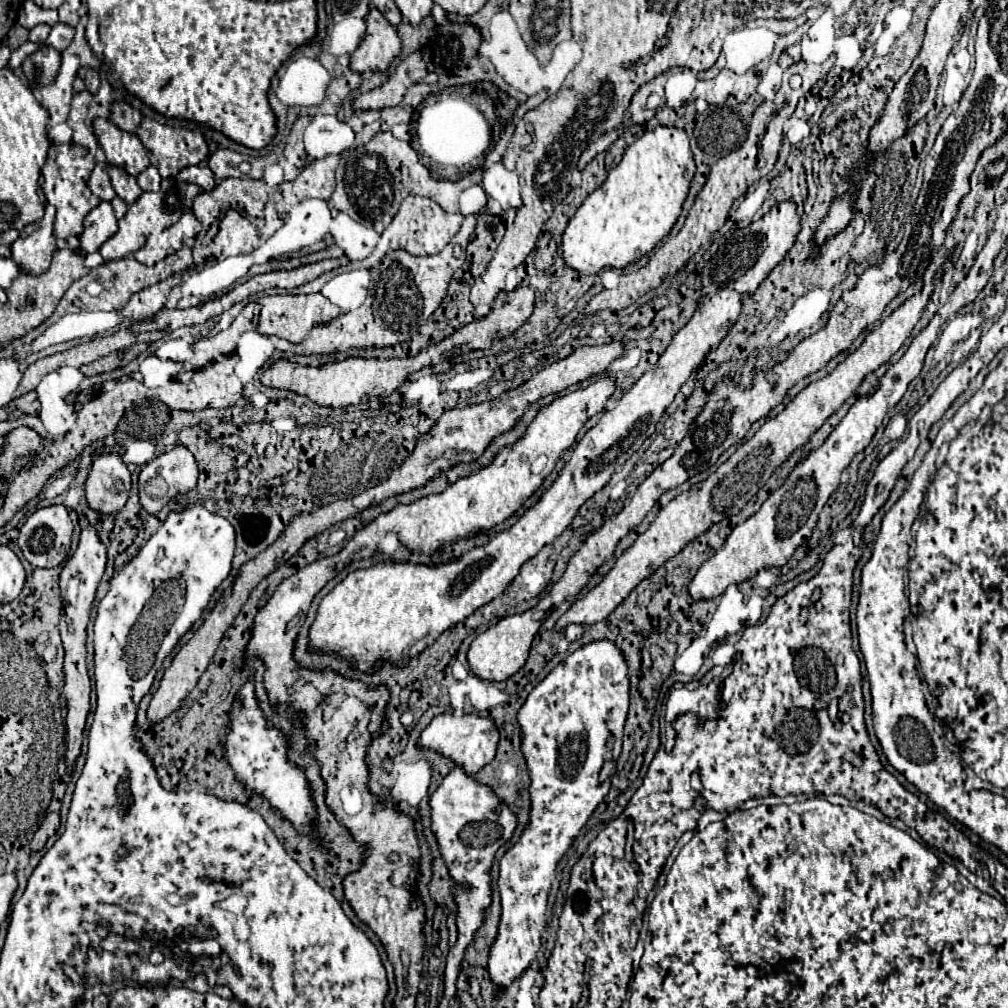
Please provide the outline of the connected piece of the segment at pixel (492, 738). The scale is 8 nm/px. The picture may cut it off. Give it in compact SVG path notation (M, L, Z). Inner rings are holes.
M443 713L443 715L437 715L423 729L417 745L423 749L437 751L439 755L443 755L443 757L451 759L455 765L459 765L467 775L475 775L481 767L485 767L495 757L497 741L499 741L499 733L497 733L497 727L493 725L491 719L481 717L477 713L461 715L461 717L451 715L451 713Z

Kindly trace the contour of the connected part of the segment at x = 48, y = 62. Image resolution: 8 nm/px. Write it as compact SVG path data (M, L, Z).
M43 45L39 51L23 59L21 69L29 87L45 87L55 81L59 65L61 53L51 45Z

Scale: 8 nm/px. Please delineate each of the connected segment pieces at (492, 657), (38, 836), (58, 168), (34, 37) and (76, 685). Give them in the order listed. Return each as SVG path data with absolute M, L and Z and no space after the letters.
M511 617L501 619L497 625L489 627L485 633L481 633L473 643L467 653L467 663L469 669L479 677L479 679L489 679L489 681L507 681L511 675L515 675L523 663L527 661L531 641L535 637L535 631L523 633L523 635L513 635L511 631Z
M47 813L43 823L41 823L41 827L35 831L35 835L31 839L31 849L33 851L43 849L47 839L57 831L57 827L59 827L59 813Z
M51 143L43 177L45 177L45 197L49 205L53 205L57 211L53 223L53 235L57 239L67 239L71 235L79 237L83 231L85 215L99 205L99 197L95 197L87 187L93 167L95 167L95 159L85 147L77 143Z
M35 25L35 27L31 29L31 33L29 33L29 41L31 41L31 43L45 43L49 31L51 31L49 25Z
M85 527L81 531L81 541L79 541L77 551L73 553L73 557L65 563L65 567L61 571L63 613L61 613L59 629L61 629L63 647L65 647L63 693L67 697L67 717L65 717L67 735L65 735L65 743L67 743L67 767L69 767L69 771L73 771L73 761L79 757L83 727L85 727L85 719L89 715L91 685L89 685L87 667L85 667L85 643L87 643L85 627L89 623L89 613L91 613L91 607L93 607L97 585L99 585L99 581L103 577L103 571L105 571L105 561L107 561L107 547L99 541L97 531L93 527Z

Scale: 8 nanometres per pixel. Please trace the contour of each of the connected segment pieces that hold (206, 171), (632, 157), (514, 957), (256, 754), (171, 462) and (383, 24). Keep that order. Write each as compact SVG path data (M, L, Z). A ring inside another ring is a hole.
M195 165L195 167L185 167L179 171L177 175L179 181L185 183L193 183L197 187L201 187L203 191L211 191L215 187L215 177L213 171L207 165Z
M655 127L627 147L621 163L609 171L605 183L597 187L577 209L563 233L563 261L583 275L595 275L603 267L623 269L633 261L645 257L675 225L683 203L689 195L689 185L695 175L695 161L689 149L689 139L683 129Z
M611 641L589 643L567 657L565 665L557 665L527 697L517 713L521 725L521 753L529 771L531 811L529 823L519 841L501 857L497 889L501 895L501 919L493 945L489 947L487 973L497 985L497 997L531 965L535 959L541 937L545 931L545 909L551 881L555 879L557 863L563 859L573 839L585 827L595 807L609 793L609 767L607 761L617 761L623 741L623 725L629 711L629 675L621 651Z
M247 681L231 711L231 733L225 741L227 761L233 767L233 773L249 791L257 791L263 795L271 807L279 809L285 819L289 819L299 833L313 833L311 821L315 819L315 805L311 801L311 793L307 789L307 779L301 767L293 767L287 763L287 741L279 729L269 729L263 719L261 709L253 697L253 681Z
M177 445L175 449L163 453L161 457L157 457L155 461L147 463L141 473L139 473L139 503L141 507L149 513L149 515L157 515L173 497L187 493L191 489L197 487L197 463L195 457L191 455L189 449L185 449L183 445Z
M371 9L365 21L367 33L357 51L351 53L349 69L355 73L385 73L391 61L401 53L401 39L395 27L377 9Z

